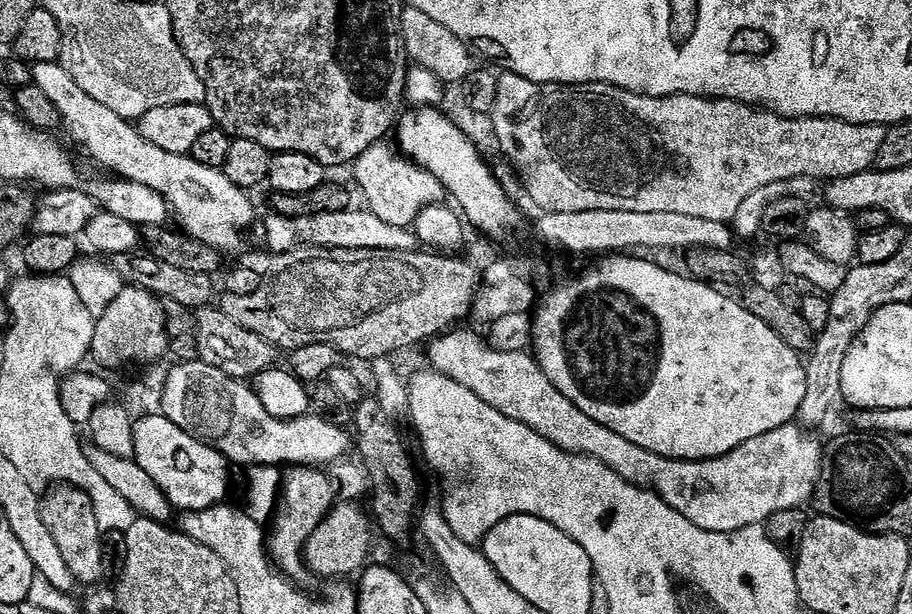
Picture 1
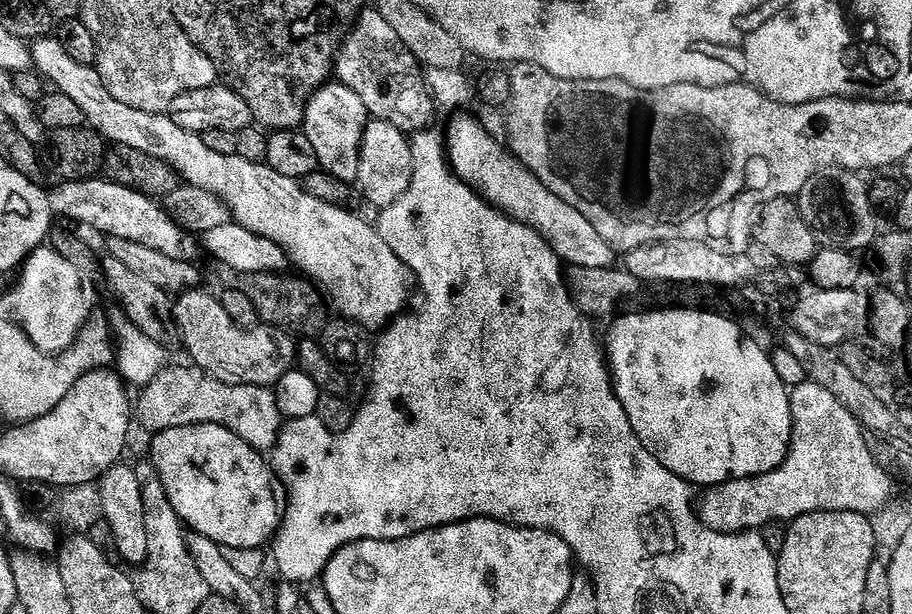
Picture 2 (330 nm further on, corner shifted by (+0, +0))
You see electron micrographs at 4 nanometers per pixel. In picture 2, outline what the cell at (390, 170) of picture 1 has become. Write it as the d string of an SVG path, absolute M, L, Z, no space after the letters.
M328 82L317 88L308 97L302 131L310 139L317 151L320 169L348 183L357 181L360 143L365 128L369 127L370 117L366 106L362 106L362 98L354 94L345 84Z

